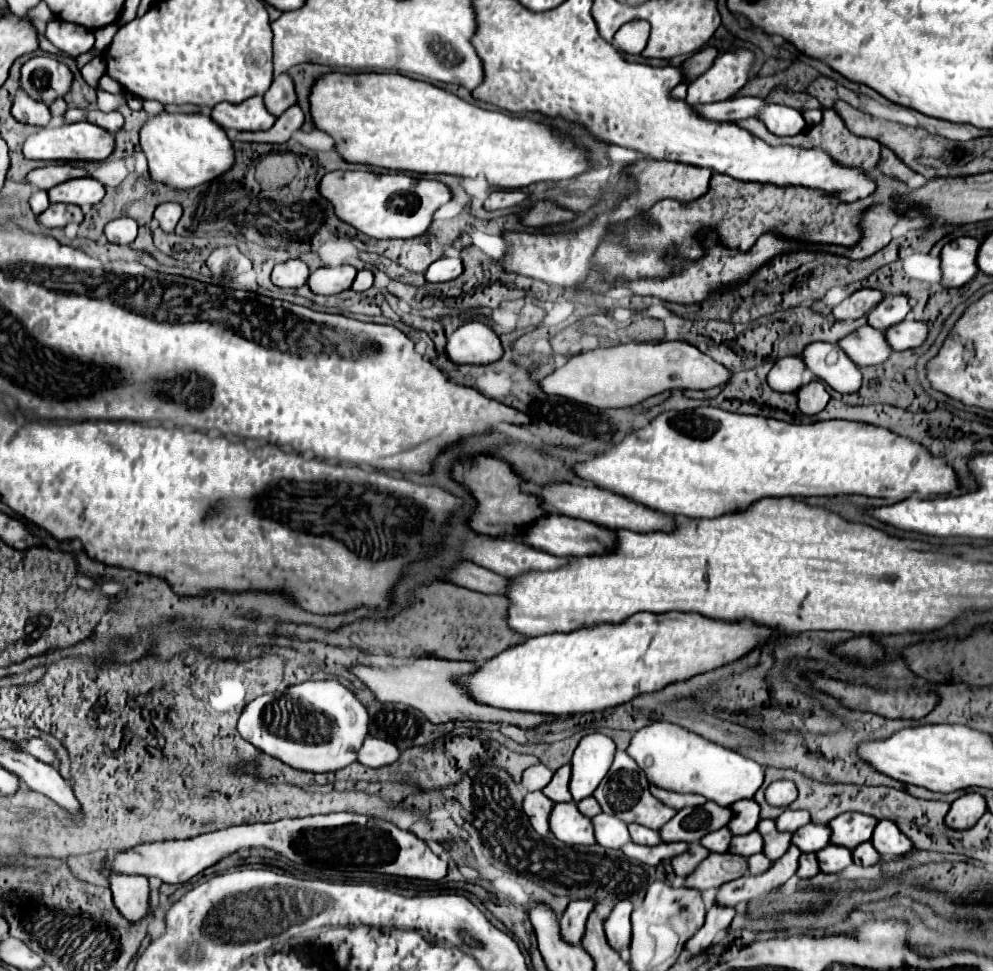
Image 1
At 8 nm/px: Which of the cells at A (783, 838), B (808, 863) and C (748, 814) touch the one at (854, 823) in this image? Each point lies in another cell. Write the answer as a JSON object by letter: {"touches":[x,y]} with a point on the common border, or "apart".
{"A":"apart","B":"apart","C":"apart"}

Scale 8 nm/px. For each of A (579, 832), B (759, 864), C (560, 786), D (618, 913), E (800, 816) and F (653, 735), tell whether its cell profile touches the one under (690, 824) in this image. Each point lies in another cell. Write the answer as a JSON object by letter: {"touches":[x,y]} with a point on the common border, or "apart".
{"A":"apart","B":"apart","C":"apart","D":"apart","E":"apart","F":{"touches":[719,803]}}

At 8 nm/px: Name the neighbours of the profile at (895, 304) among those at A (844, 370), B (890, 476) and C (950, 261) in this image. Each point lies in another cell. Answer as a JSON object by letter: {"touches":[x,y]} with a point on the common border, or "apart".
{"A":"apart","B":"apart","C":"apart"}

